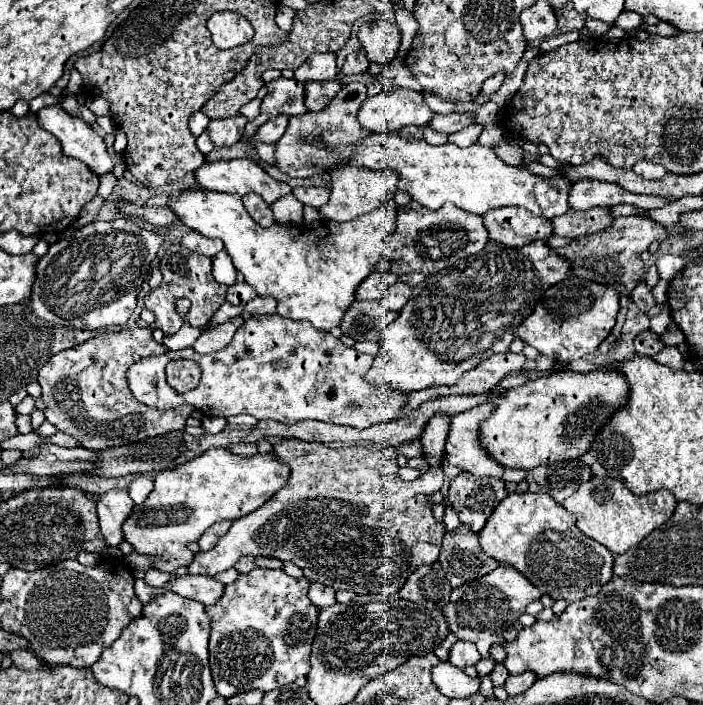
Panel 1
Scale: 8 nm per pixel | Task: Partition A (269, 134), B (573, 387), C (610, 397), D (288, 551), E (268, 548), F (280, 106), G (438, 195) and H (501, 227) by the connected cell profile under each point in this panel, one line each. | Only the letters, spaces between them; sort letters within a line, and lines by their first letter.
A
B C
D E
F
G
H

